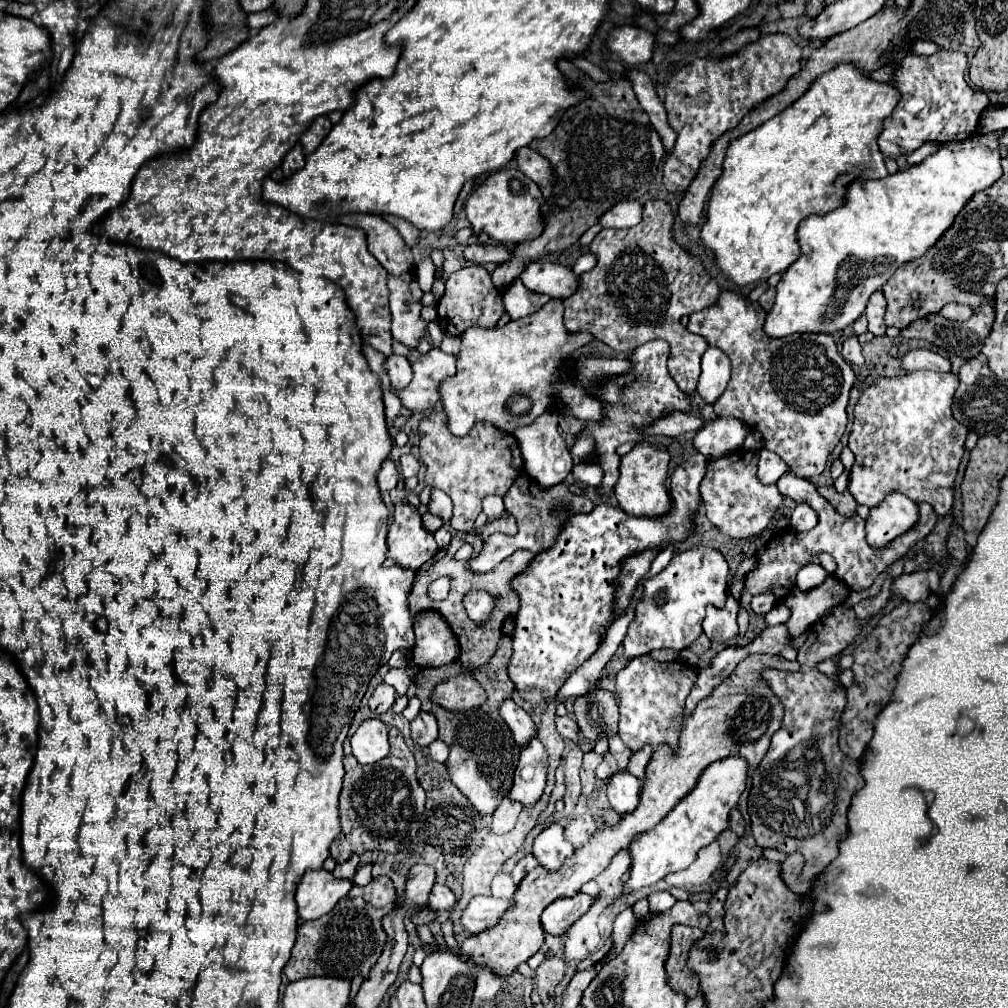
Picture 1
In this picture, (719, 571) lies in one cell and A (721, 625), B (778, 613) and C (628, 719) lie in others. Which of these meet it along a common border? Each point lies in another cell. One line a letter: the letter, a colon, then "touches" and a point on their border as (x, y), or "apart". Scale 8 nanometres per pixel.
A: touches (714, 608)
B: apart
C: touches (639, 656)

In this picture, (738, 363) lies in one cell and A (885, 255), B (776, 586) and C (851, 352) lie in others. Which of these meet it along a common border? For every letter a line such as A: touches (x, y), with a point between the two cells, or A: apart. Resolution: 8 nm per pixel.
A: touches (791, 334)
B: touches (798, 476)
C: touches (845, 358)

